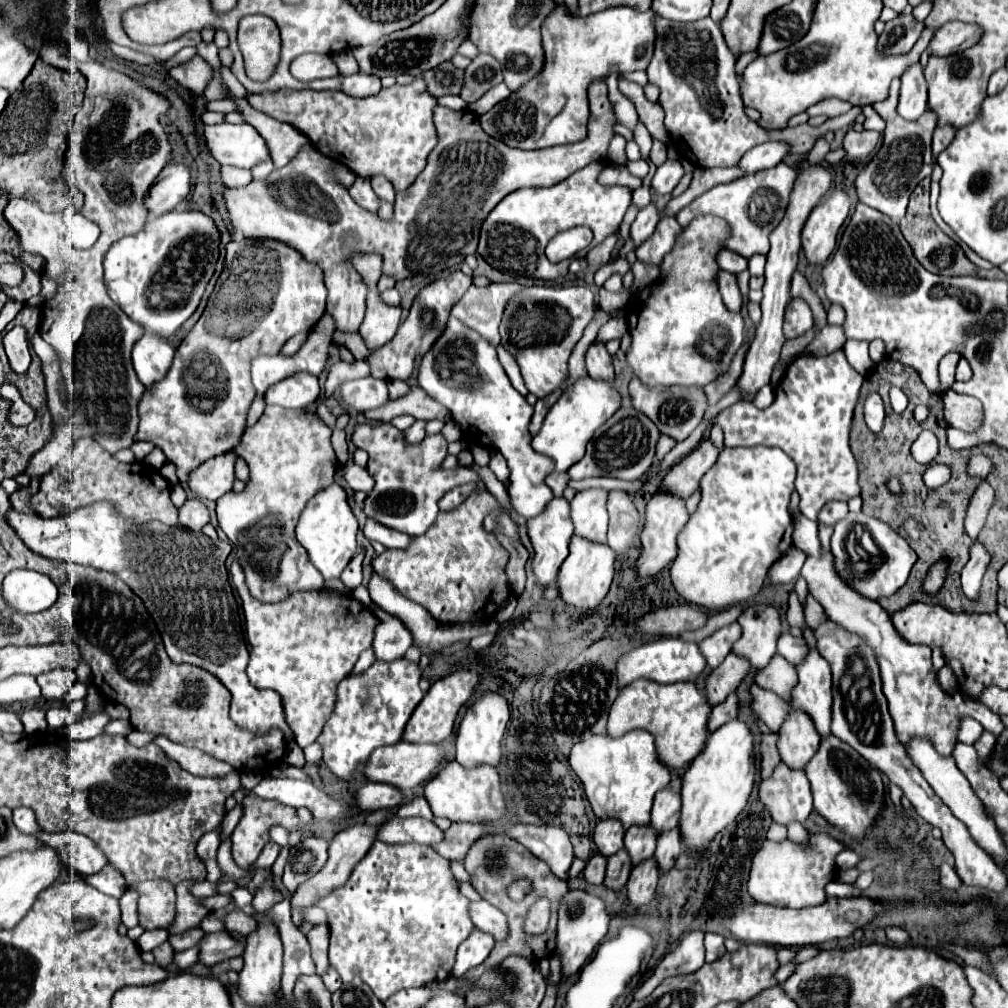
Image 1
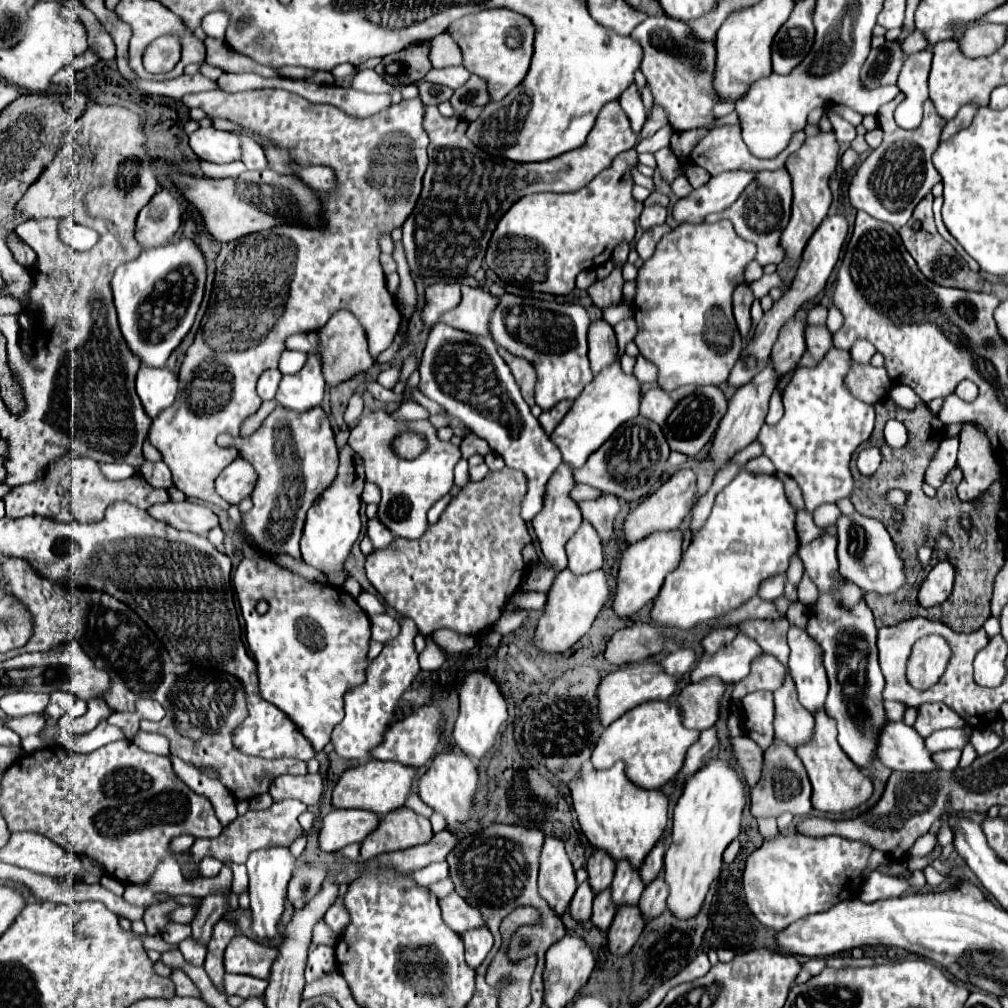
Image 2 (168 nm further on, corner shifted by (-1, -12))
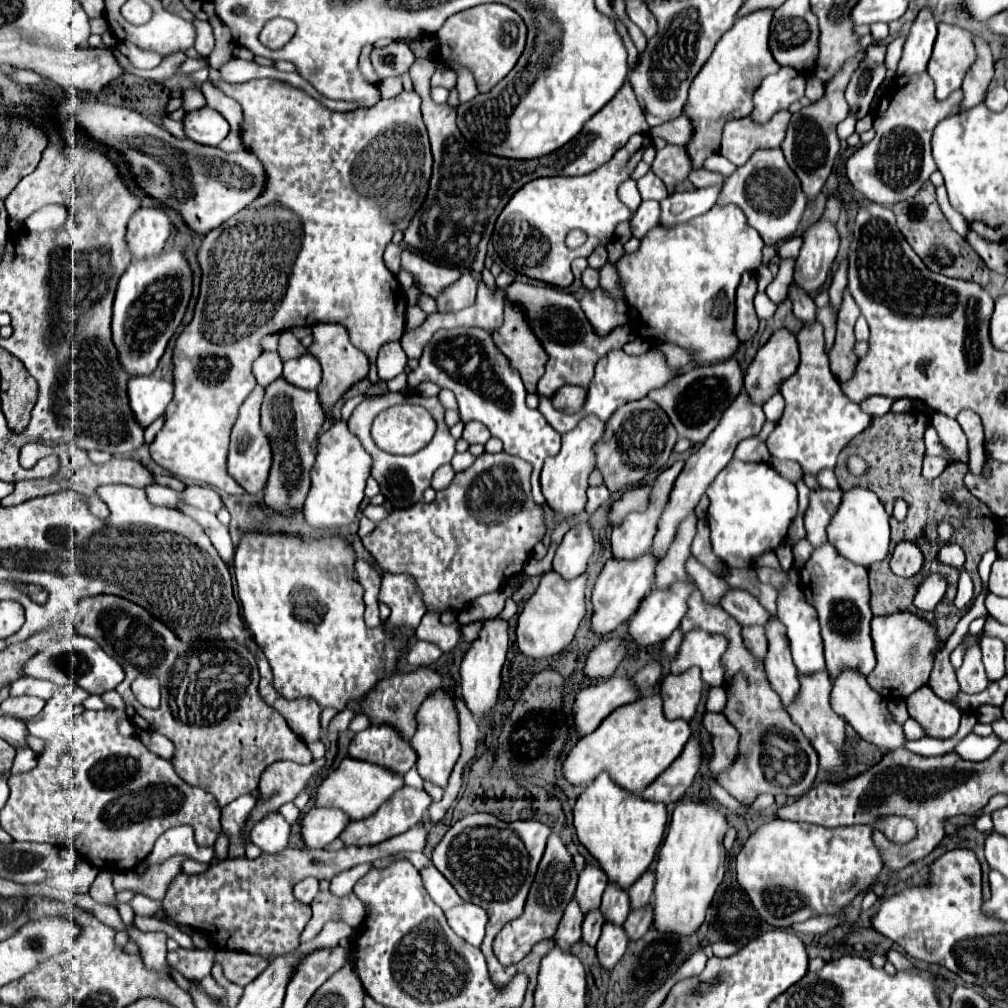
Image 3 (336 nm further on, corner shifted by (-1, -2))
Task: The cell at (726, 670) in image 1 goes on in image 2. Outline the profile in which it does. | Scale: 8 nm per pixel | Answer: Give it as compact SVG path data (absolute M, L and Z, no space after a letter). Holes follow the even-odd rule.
M705 679L687 685L677 697L677 703L685 717L685 727L697 731L713 727L721 713L719 703L725 689L727 683L723 683L721 679Z

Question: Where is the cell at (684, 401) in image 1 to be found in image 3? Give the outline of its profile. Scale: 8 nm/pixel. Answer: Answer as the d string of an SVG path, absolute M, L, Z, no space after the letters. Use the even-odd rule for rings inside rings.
M725 359L715 365L699 365L679 375L667 385L653 389L647 397L653 399L669 415L677 433L691 443L703 443L719 423L723 409L731 405L731 389L743 389L743 373L737 359Z

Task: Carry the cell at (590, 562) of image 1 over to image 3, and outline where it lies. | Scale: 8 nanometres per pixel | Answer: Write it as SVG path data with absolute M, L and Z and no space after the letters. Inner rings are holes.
M547 571L541 577L537 591L525 601L517 621L517 647L525 657L551 657L561 653L571 643L581 619L585 617L585 583L587 575L563 581L563 577L559 577L555 571Z

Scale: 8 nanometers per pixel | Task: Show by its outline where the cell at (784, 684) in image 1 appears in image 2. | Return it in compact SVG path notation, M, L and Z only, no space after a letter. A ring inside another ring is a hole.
M767 653L763 655L763 659L759 659L759 663L755 663L755 671L751 671L751 675L743 681L739 681L731 693L731 699L743 699L745 695L753 693L753 691L777 691L783 683L785 683L785 673L787 669L777 661L771 659Z

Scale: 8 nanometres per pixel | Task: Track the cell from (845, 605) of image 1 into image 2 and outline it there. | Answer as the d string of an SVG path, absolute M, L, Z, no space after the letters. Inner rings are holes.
M823 535L807 545L801 545L797 555L803 561L809 579L817 585L819 593L835 595L849 609L863 599L863 591L855 583L839 577L837 537Z

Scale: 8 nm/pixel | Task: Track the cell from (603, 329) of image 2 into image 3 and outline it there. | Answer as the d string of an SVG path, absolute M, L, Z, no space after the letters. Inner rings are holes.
M601 287L585 291L581 299L581 309L585 311L587 319L599 335L607 335L615 327L625 325L629 321L627 305L623 305L619 299L615 299L609 291Z

